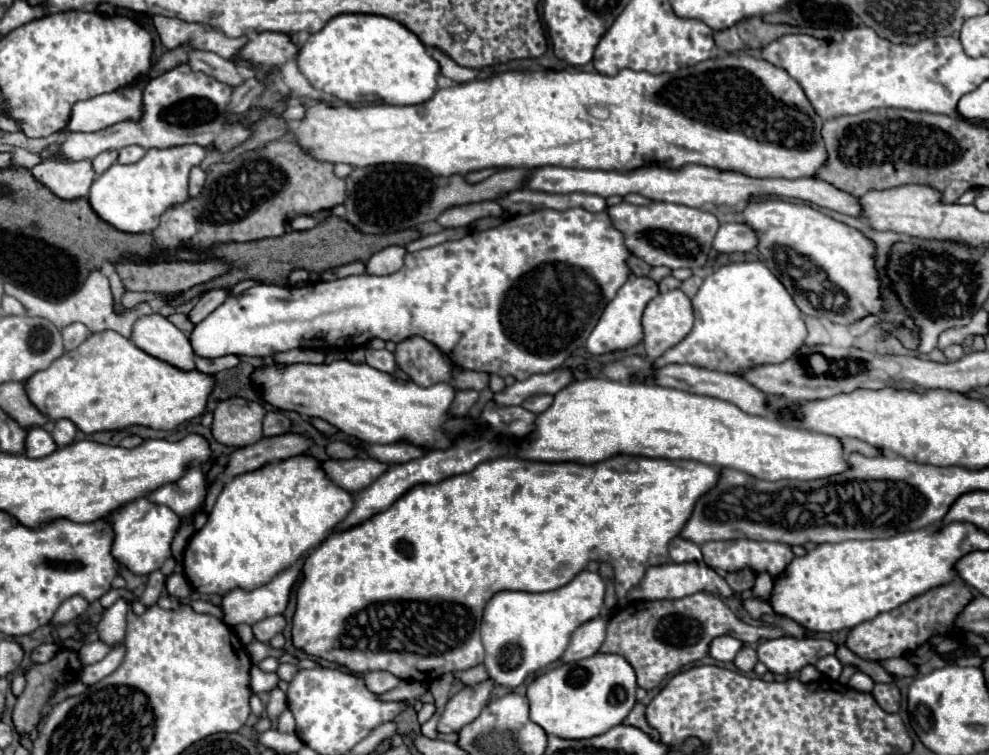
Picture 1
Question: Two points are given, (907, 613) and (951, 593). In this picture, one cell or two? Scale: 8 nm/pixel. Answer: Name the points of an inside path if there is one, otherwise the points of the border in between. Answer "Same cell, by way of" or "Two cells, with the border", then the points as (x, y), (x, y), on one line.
Same cell, by way of (912, 609)

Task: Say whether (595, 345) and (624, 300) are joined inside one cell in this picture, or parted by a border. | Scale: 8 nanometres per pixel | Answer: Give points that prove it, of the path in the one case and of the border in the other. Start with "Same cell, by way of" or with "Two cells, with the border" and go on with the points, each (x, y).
Same cell, by way of (592, 342)

